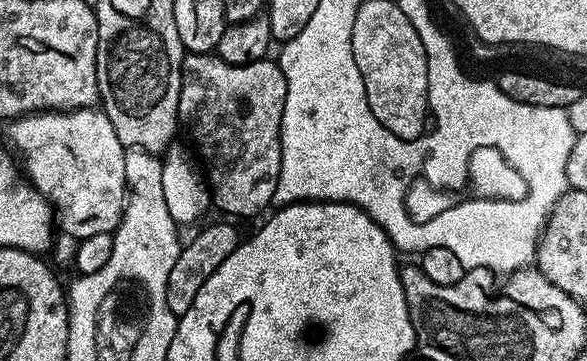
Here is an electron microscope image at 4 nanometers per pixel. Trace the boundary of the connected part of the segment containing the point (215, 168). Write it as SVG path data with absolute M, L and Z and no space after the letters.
M188 52L180 63L180 95L176 116L182 130L192 137L200 153L199 161L206 175L211 205L228 214L256 214L274 198L274 187L280 175L280 125L286 104L286 76L280 71L279 61L268 61L267 57L262 57L256 62L239 66L222 60L215 52Z

